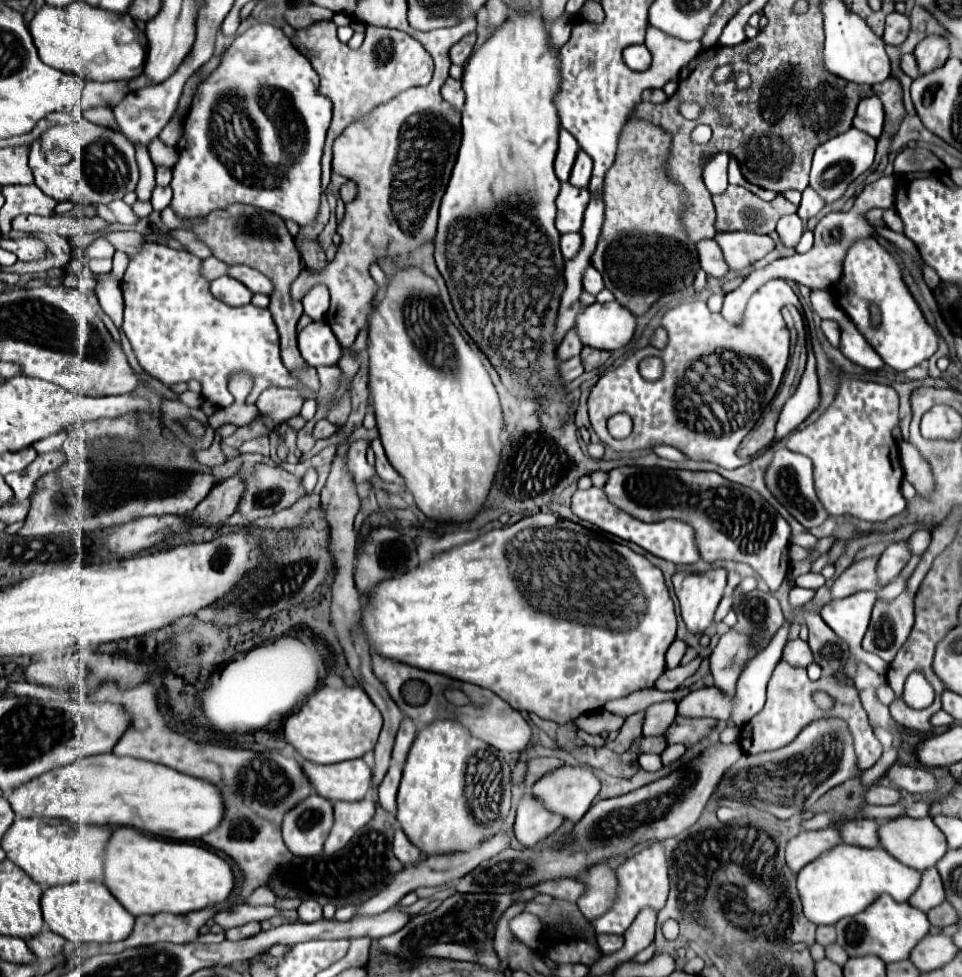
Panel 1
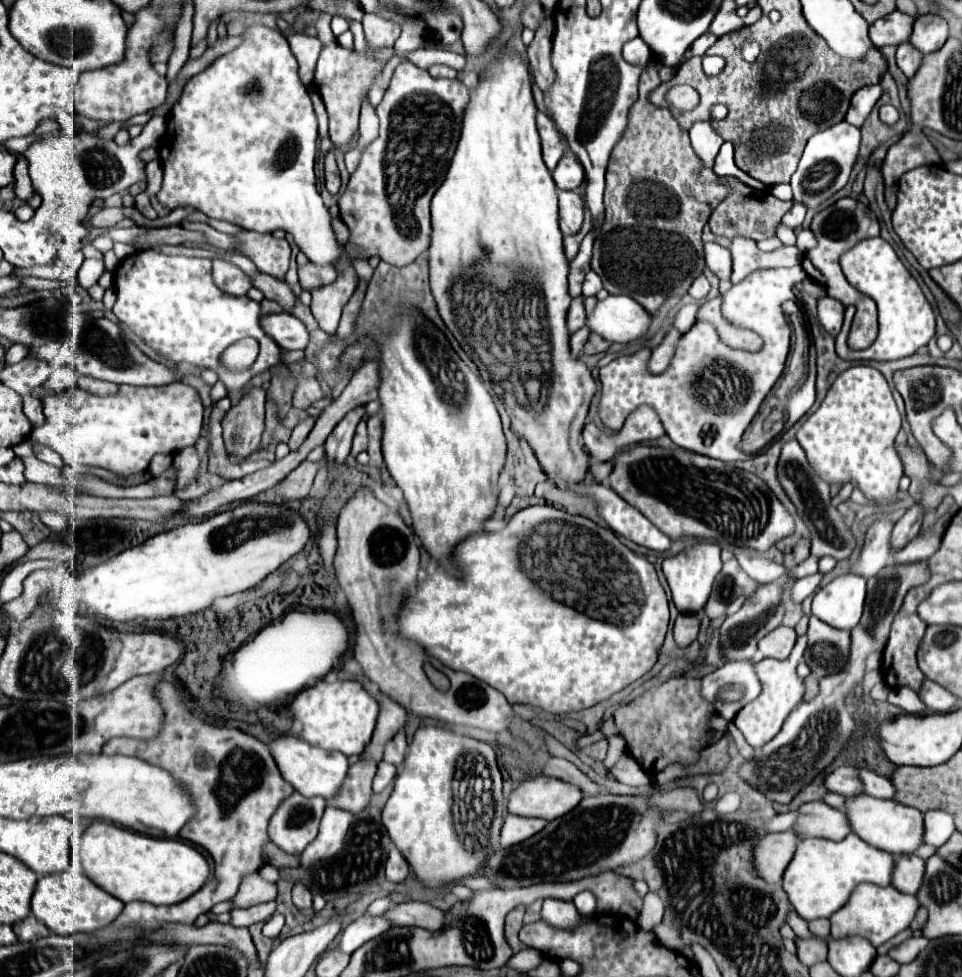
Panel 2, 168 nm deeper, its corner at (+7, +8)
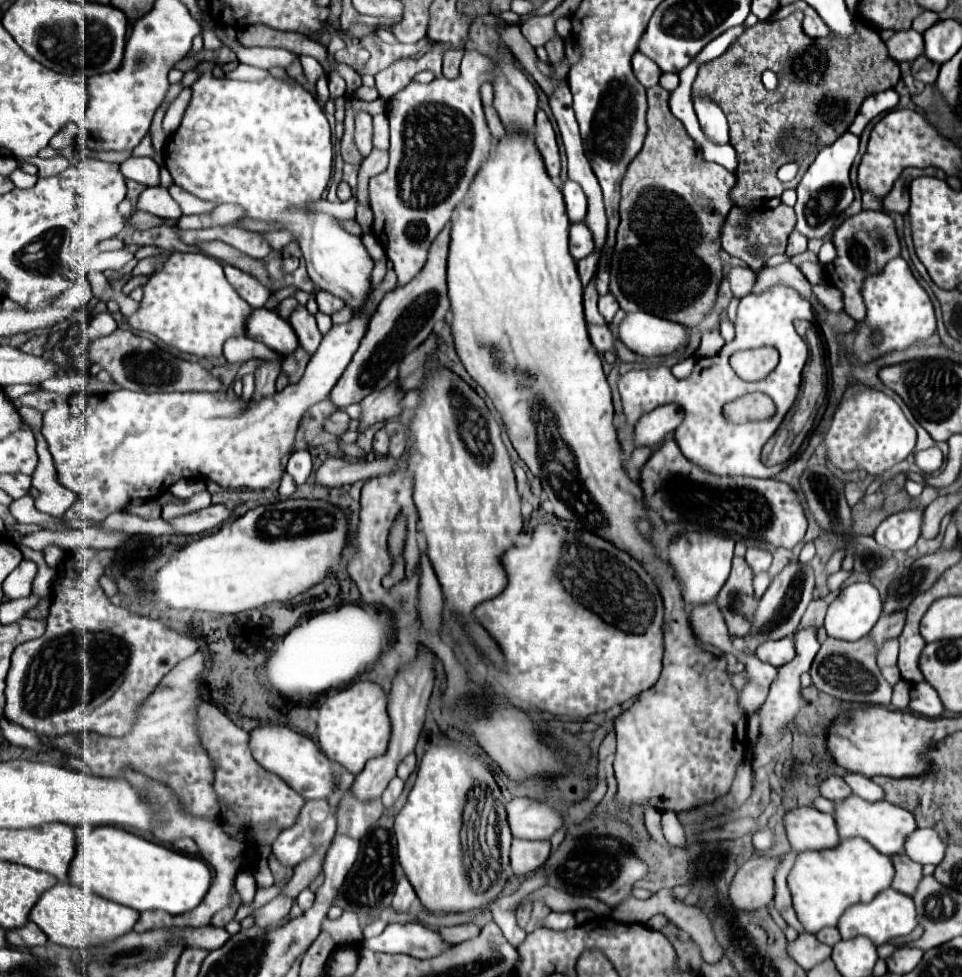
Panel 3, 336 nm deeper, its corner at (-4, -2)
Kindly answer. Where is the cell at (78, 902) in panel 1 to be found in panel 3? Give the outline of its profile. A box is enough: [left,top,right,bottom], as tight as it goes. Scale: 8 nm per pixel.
[31,882,137,948]

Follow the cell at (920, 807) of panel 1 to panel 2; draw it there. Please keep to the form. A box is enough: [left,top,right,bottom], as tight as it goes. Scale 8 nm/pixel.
[858,770,894,798]

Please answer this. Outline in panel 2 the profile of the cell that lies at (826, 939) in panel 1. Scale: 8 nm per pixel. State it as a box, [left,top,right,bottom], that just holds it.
[808,918,830,938]

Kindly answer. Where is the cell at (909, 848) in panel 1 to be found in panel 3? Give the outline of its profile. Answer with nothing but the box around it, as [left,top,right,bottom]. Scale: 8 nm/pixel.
[835,796,917,856]

